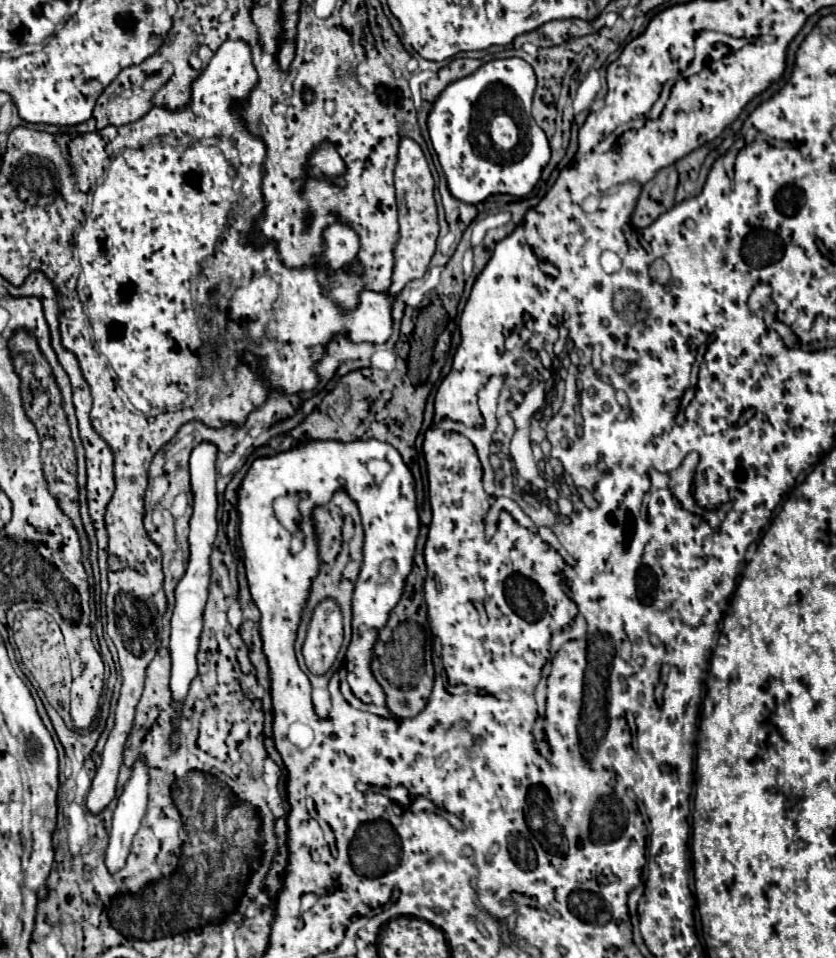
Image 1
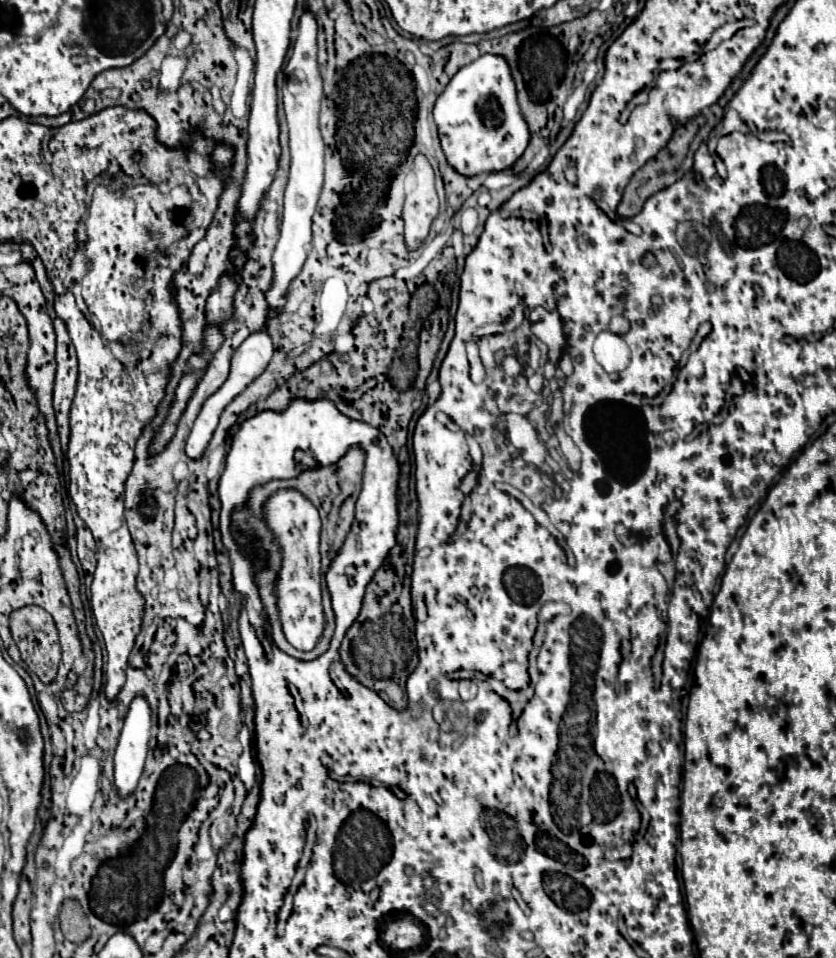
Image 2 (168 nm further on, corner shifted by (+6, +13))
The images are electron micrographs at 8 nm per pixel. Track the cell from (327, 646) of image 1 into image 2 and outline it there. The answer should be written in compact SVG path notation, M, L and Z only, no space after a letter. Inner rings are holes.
M279 490L267 502L267 518L271 530L277 534L279 544L283 546L283 568L277 580L277 596L281 610L283 632L297 650L311 652L323 636L325 614L319 604L321 596L321 556L319 556L319 532L321 520L317 508L297 490Z

